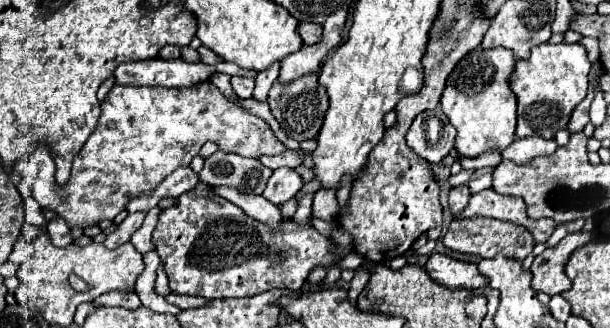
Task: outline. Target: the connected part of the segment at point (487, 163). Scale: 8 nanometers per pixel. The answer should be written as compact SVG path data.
M493 150L487 154L481 154L477 158L461 158L461 166L463 170L493 170L497 168L497 164L501 162L501 152Z

